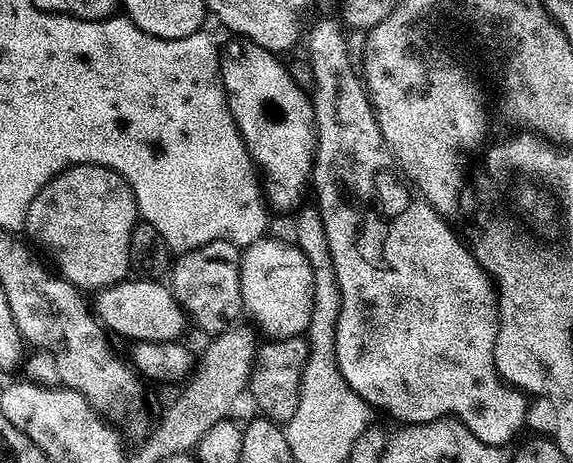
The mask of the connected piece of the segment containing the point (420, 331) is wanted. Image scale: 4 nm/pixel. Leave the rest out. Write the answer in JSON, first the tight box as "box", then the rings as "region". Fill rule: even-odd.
{"box":[305,17,528,447],"region":[[[338,17],[335,18],[319,18],[315,23],[310,23],[309,29],[305,34],[305,46],[307,42],[307,51],[305,57],[307,61],[313,64],[313,105],[315,107],[315,167],[311,170],[310,185],[315,186],[314,201],[321,212],[321,220],[325,220],[325,236],[329,240],[329,252],[333,256],[333,264],[335,265],[335,275],[337,276],[337,284],[341,292],[341,312],[337,316],[337,336],[335,337],[335,355],[337,356],[337,364],[341,368],[341,376],[345,376],[345,380],[349,384],[349,388],[353,388],[353,392],[357,392],[357,396],[361,396],[376,411],[384,410],[391,418],[396,418],[399,424],[414,424],[417,422],[435,422],[438,418],[456,418],[461,424],[465,424],[465,428],[469,428],[469,432],[473,432],[473,436],[477,436],[477,440],[481,440],[487,446],[506,447],[506,442],[518,432],[523,426],[523,421],[527,418],[527,401],[528,395],[522,390],[515,389],[514,386],[508,386],[503,379],[499,377],[497,368],[495,367],[495,337],[499,331],[499,307],[497,305],[497,295],[491,278],[481,268],[481,264],[476,260],[475,255],[471,253],[468,243],[463,242],[457,235],[451,231],[451,226],[444,215],[437,213],[433,207],[424,200],[422,194],[413,189],[412,183],[408,181],[402,170],[399,168],[398,162],[391,154],[391,150],[387,147],[387,141],[381,134],[381,128],[377,124],[377,116],[375,109],[371,106],[371,98],[367,95],[367,88],[364,79],[361,77],[360,71],[351,63],[351,46],[347,43],[348,31],[345,29],[344,23]]]}

